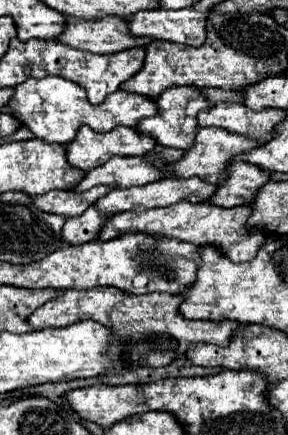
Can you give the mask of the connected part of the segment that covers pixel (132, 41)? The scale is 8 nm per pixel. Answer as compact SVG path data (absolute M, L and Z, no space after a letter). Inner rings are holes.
M108 16L102 20L68 18L66 30L58 40L62 44L88 50L88 52L114 54L114 52L136 48L136 46L146 46L154 38L136 38L130 34L126 18Z

